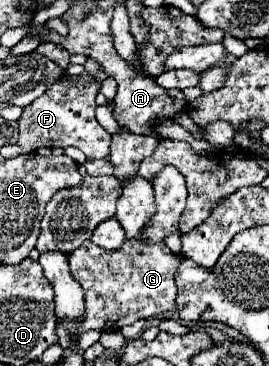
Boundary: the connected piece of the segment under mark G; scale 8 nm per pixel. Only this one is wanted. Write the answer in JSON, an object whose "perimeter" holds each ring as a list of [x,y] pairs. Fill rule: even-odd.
{"perimeter":[[[128,238],[122,248],[106,252],[104,248],[98,248],[94,242],[86,240],[82,248],[76,248],[68,256],[68,264],[70,274],[80,282],[86,298],[86,312],[78,324],[70,324],[70,320],[60,322],[70,334],[84,334],[88,330],[120,330],[122,326],[128,326],[140,318],[152,318],[174,308],[174,272],[180,258],[164,242],[146,244],[138,242],[136,238]]]}

